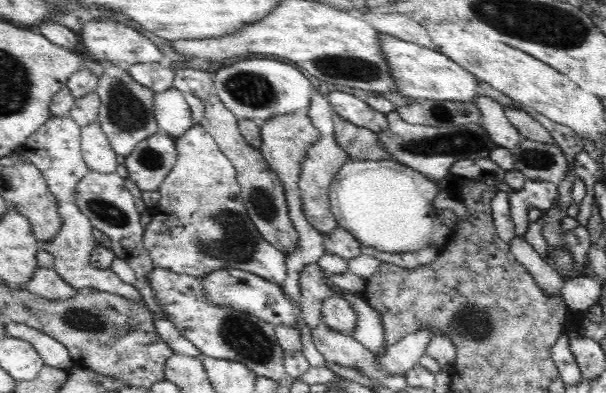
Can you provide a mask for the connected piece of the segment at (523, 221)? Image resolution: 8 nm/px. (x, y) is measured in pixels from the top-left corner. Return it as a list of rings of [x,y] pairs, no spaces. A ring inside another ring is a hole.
[[[527,179],[522,190],[510,194],[511,216],[517,237],[525,237],[528,231],[531,222],[529,211],[550,209],[556,195],[558,189],[554,183],[531,179]]]

